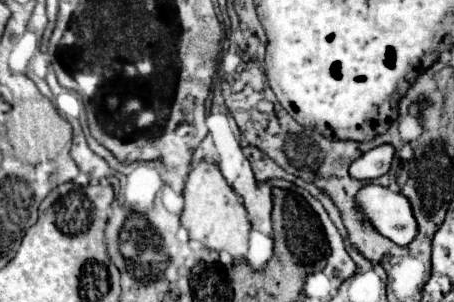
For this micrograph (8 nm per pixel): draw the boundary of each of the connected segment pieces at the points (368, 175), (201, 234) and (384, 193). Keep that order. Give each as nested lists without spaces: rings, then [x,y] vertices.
[[[383,143],[365,155],[361,155],[357,161],[351,163],[349,173],[353,179],[375,179],[381,177],[389,171],[391,161],[393,161],[393,145]]]
[[[201,161],[191,169],[183,189],[185,207],[181,223],[189,231],[191,239],[201,241],[213,251],[229,251],[237,259],[245,259],[249,245],[249,219],[241,197],[229,187],[219,167],[213,161]]]
[[[367,185],[357,193],[357,203],[361,203],[377,231],[393,243],[409,245],[419,235],[411,201],[403,193],[381,185]]]

